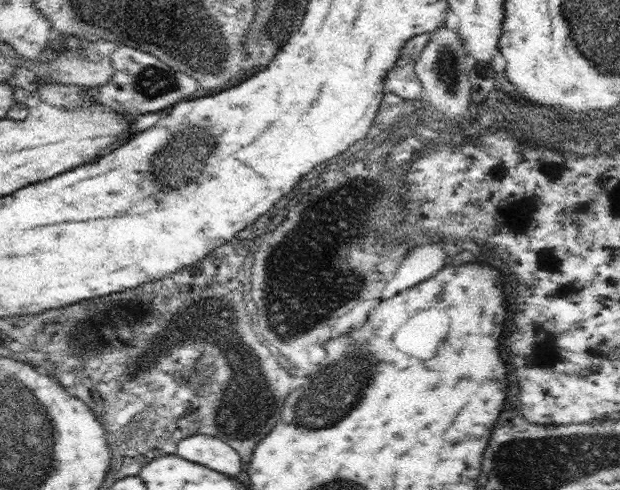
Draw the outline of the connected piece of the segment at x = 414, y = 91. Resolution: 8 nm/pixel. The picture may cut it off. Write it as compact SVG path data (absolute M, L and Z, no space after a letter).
M423 33L413 38L403 47L395 66L387 73L386 83L389 90L404 100L417 100L423 92L422 82L414 71L416 58L429 43L430 33Z

